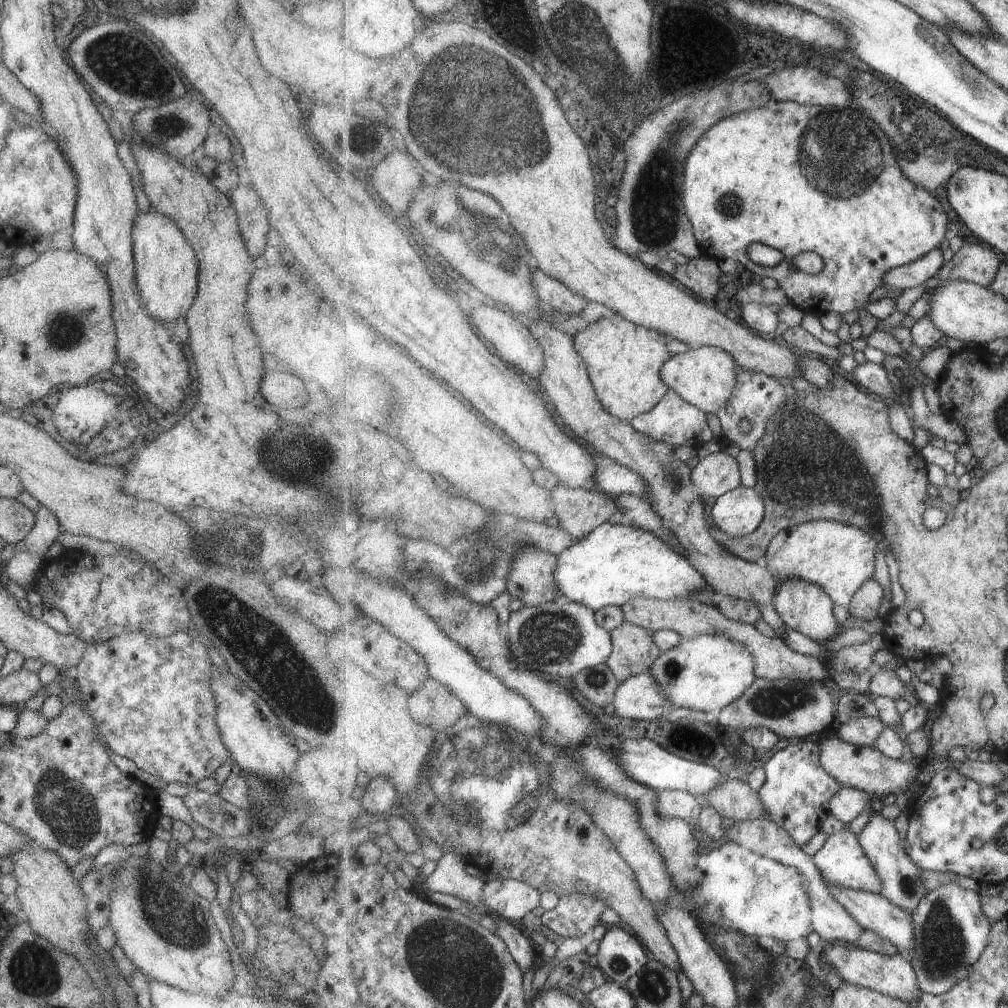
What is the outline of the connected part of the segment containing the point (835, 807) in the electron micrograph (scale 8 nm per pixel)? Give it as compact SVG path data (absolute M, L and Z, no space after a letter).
M842 787L842 789L831 798L829 808L831 808L831 813L837 816L839 820L850 824L857 816L861 816L861 814L871 806L873 800L877 800L875 794L859 790L855 787Z

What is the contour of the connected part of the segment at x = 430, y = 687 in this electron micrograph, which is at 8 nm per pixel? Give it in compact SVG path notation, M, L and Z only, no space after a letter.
M435 678L427 679L419 690L410 695L409 708L417 721L438 732L451 728L469 712L465 702L447 684Z

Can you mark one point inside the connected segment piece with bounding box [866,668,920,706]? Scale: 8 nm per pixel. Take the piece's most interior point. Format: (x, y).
(885, 682)

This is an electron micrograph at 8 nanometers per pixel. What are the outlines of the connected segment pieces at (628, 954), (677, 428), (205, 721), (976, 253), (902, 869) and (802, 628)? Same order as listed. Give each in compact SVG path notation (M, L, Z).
M614 926L599 943L598 955L593 960L608 980L623 985L650 961L645 946L634 934Z
M669 389L664 399L655 408L640 414L631 422L639 432L647 434L660 442L665 442L675 449L680 446L689 446L689 448L698 450L705 442L713 440L712 426L709 426L711 419L712 417L707 412L703 412L701 408L689 404L689 401L679 396L675 390Z
M125 632L125 634L109 638L105 642L86 644L81 662L72 670L72 675L77 688L79 688L81 700L83 700L88 714L94 721L98 732L103 736L108 748L115 754L132 760L137 768L148 772L151 776L161 778L163 782L177 782L177 784L187 784L187 786L195 787L199 780L211 777L214 770L230 756L230 752L221 742L217 726L215 726L215 701L213 700L213 692L209 688L209 668L211 668L211 661L209 661L207 650L205 650L200 638L193 638L186 632L173 632L167 638L145 636L143 632Z
M963 244L951 262L947 261L935 276L935 284L946 280L961 279L990 287L997 278L1001 256L981 244Z
M877 809L873 814L873 818L871 818L871 822L865 826L865 830L859 836L865 854L867 854L873 866L877 868L881 880L884 881L884 887L881 888L880 893L887 896L893 904L897 904L897 906L913 913L921 900L926 897L927 888L925 888L925 882L921 878L919 867L913 862L912 856L909 856L903 843L896 820L883 818L879 809Z
M789 578L789 580L777 582L777 586L779 586L775 595L777 612L780 612L781 620L785 621L788 628L801 632L822 644L827 640L833 640L837 634L845 630L843 623L835 618L836 604L819 584L803 578Z

